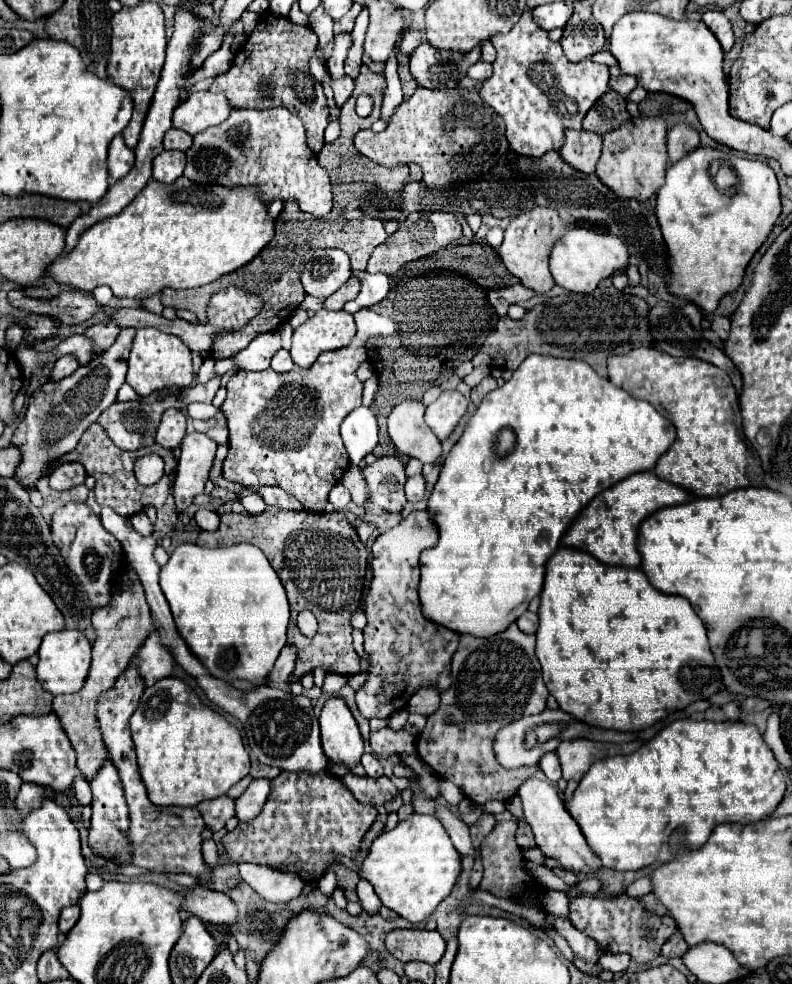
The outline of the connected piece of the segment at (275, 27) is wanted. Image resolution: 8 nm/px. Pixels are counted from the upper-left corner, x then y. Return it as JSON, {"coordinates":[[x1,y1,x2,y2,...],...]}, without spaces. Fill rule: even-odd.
{"coordinates":[[262,12,258,26,248,36,246,44,236,52,232,68,226,74,214,78,210,92,224,92,232,108,288,108,304,122,308,148,318,154,324,146,324,130,330,108,322,92,322,84,312,78,308,66,316,46,318,36,312,32,312,28,292,24,288,18,276,18,270,12]]}

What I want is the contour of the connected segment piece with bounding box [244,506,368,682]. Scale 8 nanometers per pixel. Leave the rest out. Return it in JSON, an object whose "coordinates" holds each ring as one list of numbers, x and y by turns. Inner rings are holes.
{"coordinates":[[268,506,260,516,244,516,246,522,254,524,252,530,246,530,252,532,248,542,266,554,288,594,292,610,288,644,298,648,298,660,290,682,296,682,300,676,312,672,318,666,326,672,336,672,342,676,354,676,362,672,360,656,352,646,350,620,364,600,368,552,360,542,356,528,352,528,352,524,340,512,318,516,304,510,294,512],[300,610,310,610,316,616,318,632,314,638,308,638,298,630,296,616]]}

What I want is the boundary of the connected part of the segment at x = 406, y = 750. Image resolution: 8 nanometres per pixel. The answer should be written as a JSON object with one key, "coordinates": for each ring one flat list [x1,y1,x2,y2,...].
{"coordinates":[[382,728,370,734,370,746,374,750,374,756,380,760,394,754,414,754,416,752,414,742,416,738,406,730,394,732,390,728]]}

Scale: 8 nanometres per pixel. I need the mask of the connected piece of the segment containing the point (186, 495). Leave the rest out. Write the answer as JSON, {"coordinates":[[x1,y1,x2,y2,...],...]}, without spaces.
{"coordinates":[[190,432,182,440,182,454,176,468,174,498,176,508,184,512,192,498,204,492,212,462,216,454,216,442,204,432]]}

